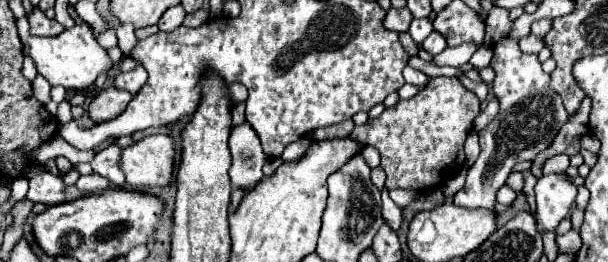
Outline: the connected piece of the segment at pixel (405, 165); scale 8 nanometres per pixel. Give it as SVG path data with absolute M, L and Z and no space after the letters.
M430 78L430 84L418 92L414 98L404 100L406 106L400 106L400 102L392 108L386 108L378 118L368 120L362 126L356 126L350 134L354 140L362 144L374 146L382 156L382 170L386 172L386 188L404 188L404 190L430 190L442 186L453 170L460 170L462 163L456 163L458 156L465 156L464 142L468 132L472 130L472 122L480 112L480 100L474 92L466 90L456 78Z

